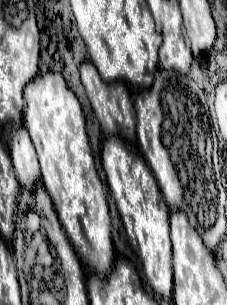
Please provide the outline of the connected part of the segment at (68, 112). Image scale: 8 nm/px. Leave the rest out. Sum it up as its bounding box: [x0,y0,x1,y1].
[25,73,113,275]

